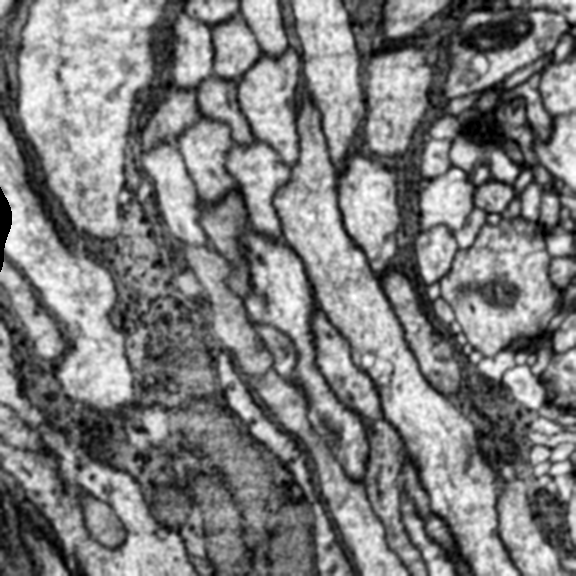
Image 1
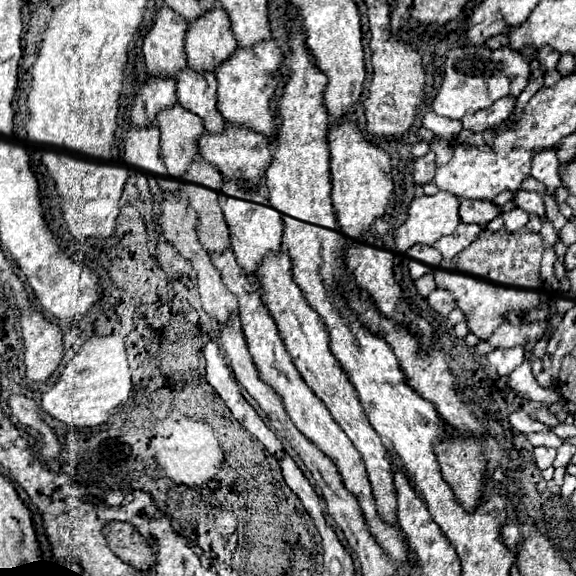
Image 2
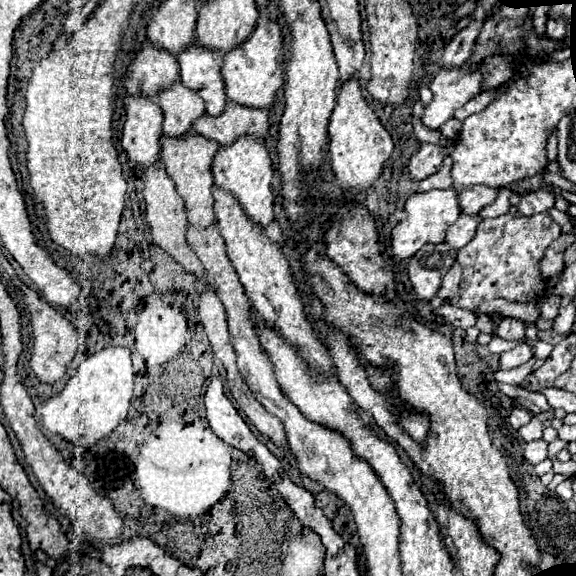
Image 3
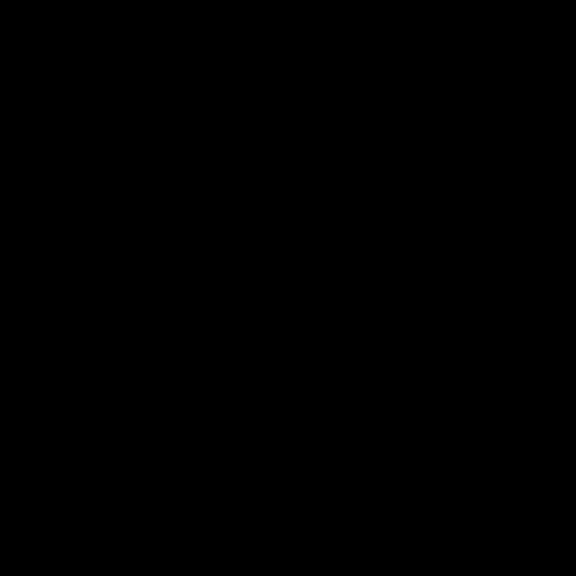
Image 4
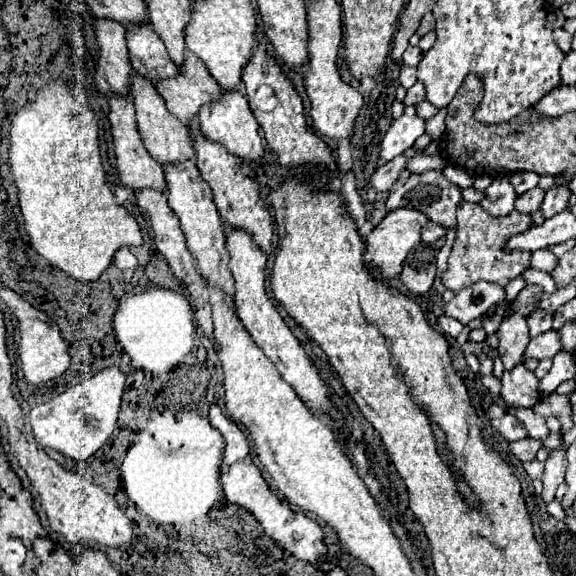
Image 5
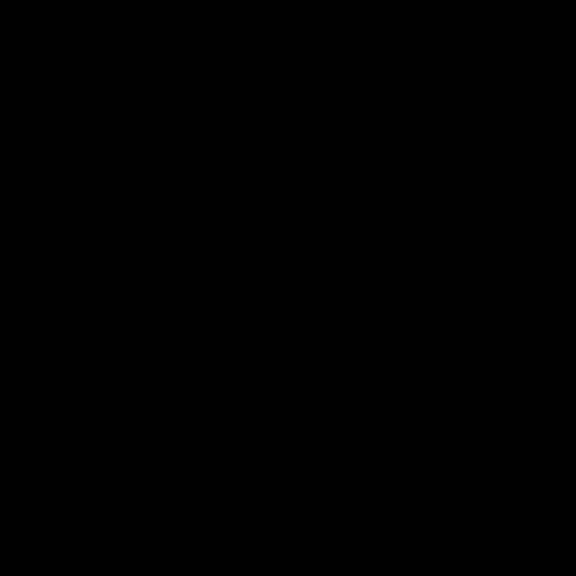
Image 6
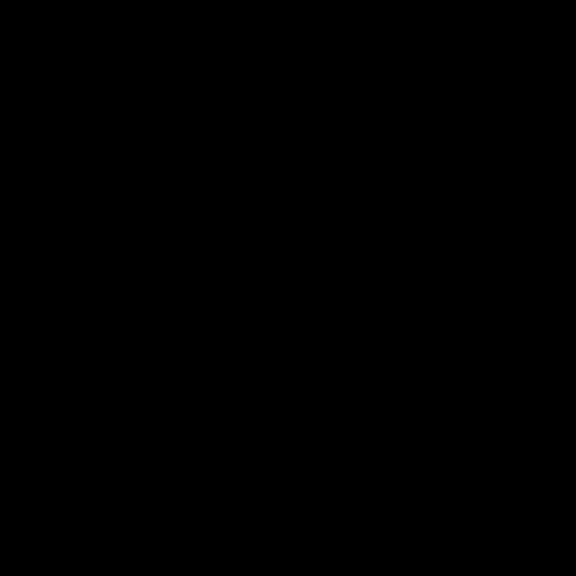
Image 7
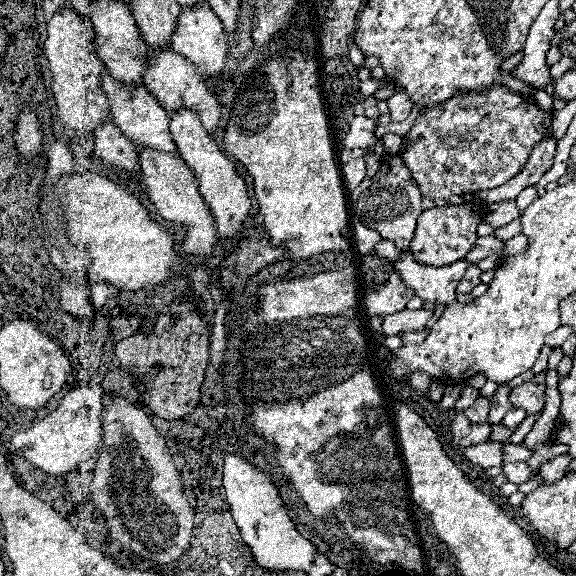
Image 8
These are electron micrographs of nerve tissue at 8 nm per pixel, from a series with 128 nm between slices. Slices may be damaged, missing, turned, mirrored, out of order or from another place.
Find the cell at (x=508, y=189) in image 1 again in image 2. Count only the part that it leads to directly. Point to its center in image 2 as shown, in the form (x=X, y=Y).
(x=471, y=211)

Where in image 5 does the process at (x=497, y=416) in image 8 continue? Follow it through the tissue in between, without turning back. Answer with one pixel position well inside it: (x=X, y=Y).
(x=514, y=336)

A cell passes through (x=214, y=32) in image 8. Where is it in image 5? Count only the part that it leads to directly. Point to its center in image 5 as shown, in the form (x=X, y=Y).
(x=229, y=123)

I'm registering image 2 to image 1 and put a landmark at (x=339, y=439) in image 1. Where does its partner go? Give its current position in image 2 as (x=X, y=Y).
(x=325, y=434)

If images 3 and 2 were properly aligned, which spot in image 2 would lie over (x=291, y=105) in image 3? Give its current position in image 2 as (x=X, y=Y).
(x=276, y=111)

